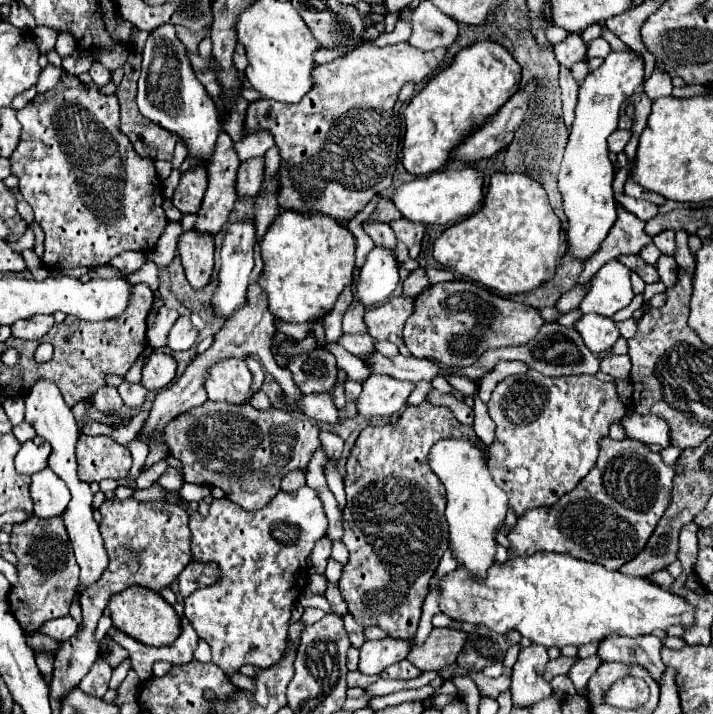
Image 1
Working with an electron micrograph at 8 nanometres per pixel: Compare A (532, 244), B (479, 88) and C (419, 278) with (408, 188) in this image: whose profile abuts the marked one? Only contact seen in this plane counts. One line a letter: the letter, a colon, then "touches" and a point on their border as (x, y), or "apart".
A: touches (469, 215)
B: touches (430, 173)
C: apart

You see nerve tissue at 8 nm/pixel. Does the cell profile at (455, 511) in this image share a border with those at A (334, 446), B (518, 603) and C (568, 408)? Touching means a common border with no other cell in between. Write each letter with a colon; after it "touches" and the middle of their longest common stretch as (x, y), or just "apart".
A: apart
B: touches (474, 574)
C: touches (495, 481)

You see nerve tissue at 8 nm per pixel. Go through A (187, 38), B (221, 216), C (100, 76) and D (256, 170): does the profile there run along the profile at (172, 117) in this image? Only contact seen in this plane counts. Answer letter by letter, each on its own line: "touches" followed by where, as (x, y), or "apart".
A: touches (179, 39)
B: touches (214, 148)
C: apart
D: apart

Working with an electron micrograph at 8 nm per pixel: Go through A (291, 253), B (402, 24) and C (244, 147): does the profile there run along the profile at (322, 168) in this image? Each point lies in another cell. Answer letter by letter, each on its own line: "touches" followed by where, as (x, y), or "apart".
A: touches (313, 211)
B: touches (387, 44)
C: touches (264, 130)

